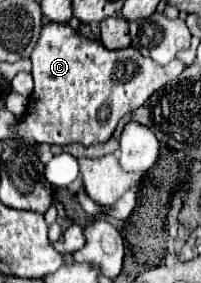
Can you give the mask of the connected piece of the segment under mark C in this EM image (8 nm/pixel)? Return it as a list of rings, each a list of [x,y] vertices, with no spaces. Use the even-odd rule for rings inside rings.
[[[61,23],[43,25],[37,47],[31,53],[35,91],[29,97],[27,111],[19,125],[19,135],[51,145],[81,143],[89,147],[105,143],[123,115],[141,107],[149,95],[185,69],[181,59],[159,65],[131,47],[111,51],[99,39],[89,39],[95,35],[87,25],[79,31]]]

